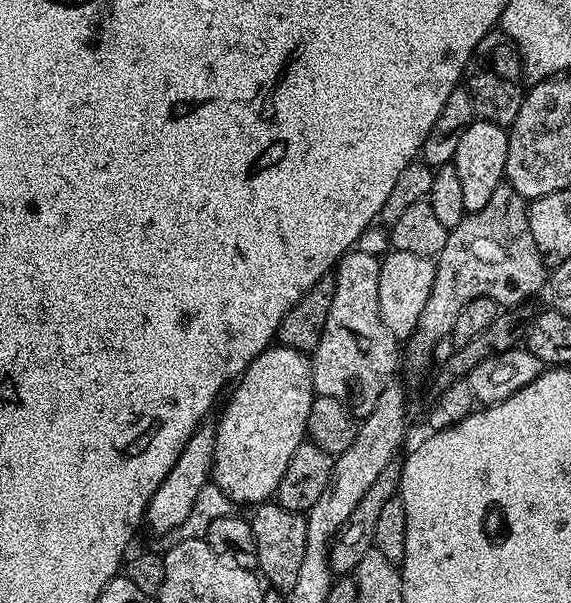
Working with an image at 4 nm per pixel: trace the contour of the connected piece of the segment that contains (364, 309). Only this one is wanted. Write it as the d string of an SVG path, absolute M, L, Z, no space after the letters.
M352 250L346 252L333 269L335 293L333 306L329 306L329 318L321 334L321 342L315 347L311 360L311 377L316 393L329 398L337 398L345 407L351 409L356 417L370 414L377 406L377 398L396 379L395 367L401 364L401 352L397 347L395 335L387 329L381 318L381 306L377 306L377 282L379 281L380 257L367 252Z

